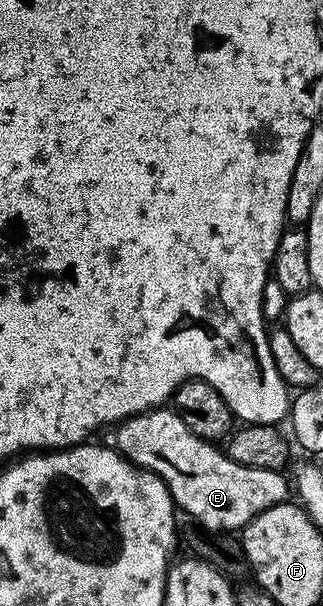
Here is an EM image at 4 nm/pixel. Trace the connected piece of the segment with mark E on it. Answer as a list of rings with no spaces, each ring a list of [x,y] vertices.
[[[159,407],[157,409],[150,409],[147,413],[137,413],[135,417],[129,417],[126,421],[119,421],[117,425],[113,426],[113,428],[105,434],[105,436],[106,435],[107,437],[104,438],[104,441],[109,448],[115,449],[120,456],[125,457],[126,460],[131,461],[132,464],[138,466],[138,468],[147,469],[148,472],[155,473],[155,475],[157,475],[158,478],[160,478],[160,480],[168,487],[168,491],[172,495],[175,506],[177,506],[181,512],[183,509],[188,516],[195,517],[195,519],[198,520],[195,522],[197,522],[201,528],[209,532],[230,535],[235,531],[241,531],[245,529],[248,523],[252,523],[252,519],[256,519],[256,515],[260,515],[268,507],[284,505],[291,500],[292,485],[285,472],[276,469],[261,469],[260,467],[244,467],[240,463],[236,463],[232,460],[232,458],[227,457],[225,452],[223,452],[217,444],[200,439],[195,433],[188,431],[188,427],[184,427],[184,419],[180,419],[173,408]]]

